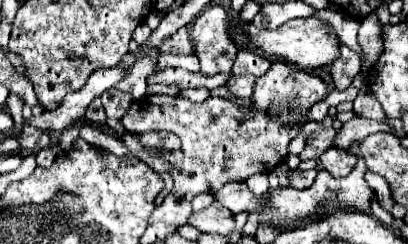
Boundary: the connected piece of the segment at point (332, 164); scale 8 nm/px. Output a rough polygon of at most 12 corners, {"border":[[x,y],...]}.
{"border":[[330,147],[320,163],[334,177],[346,177],[356,157],[342,147]]}

